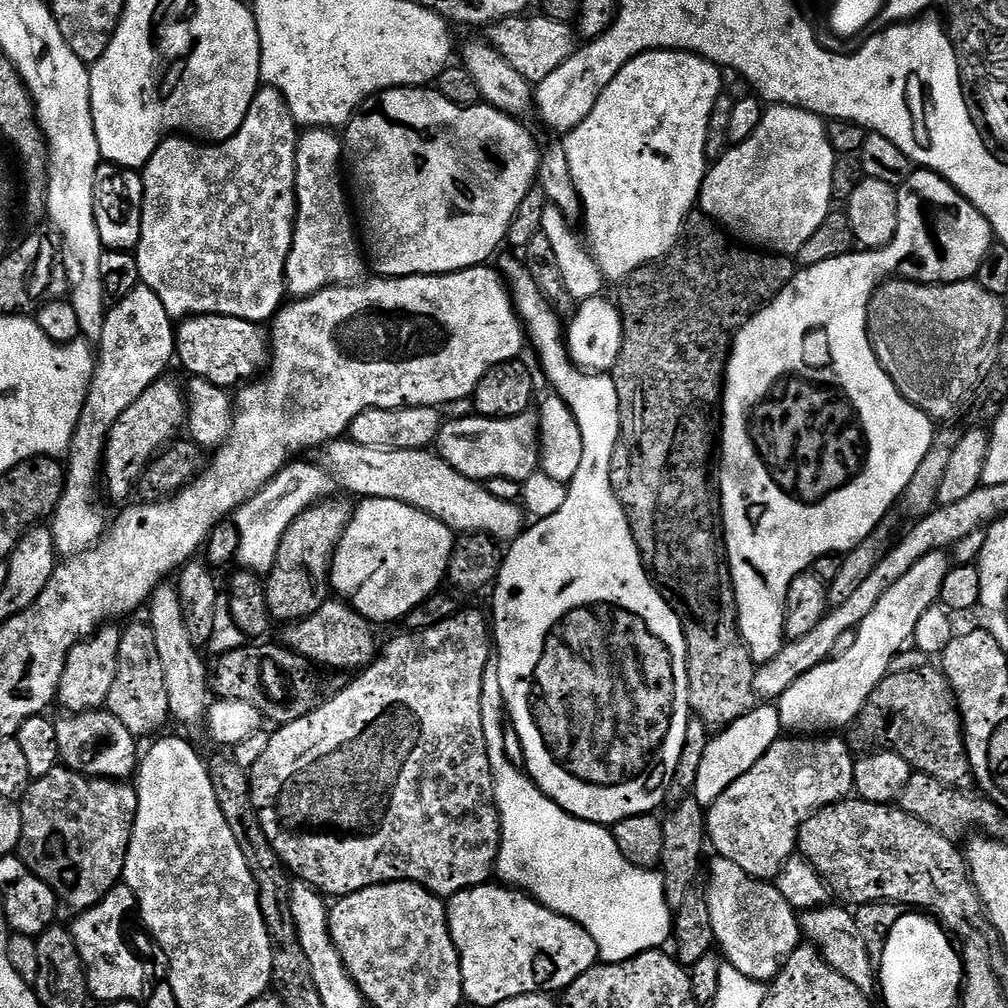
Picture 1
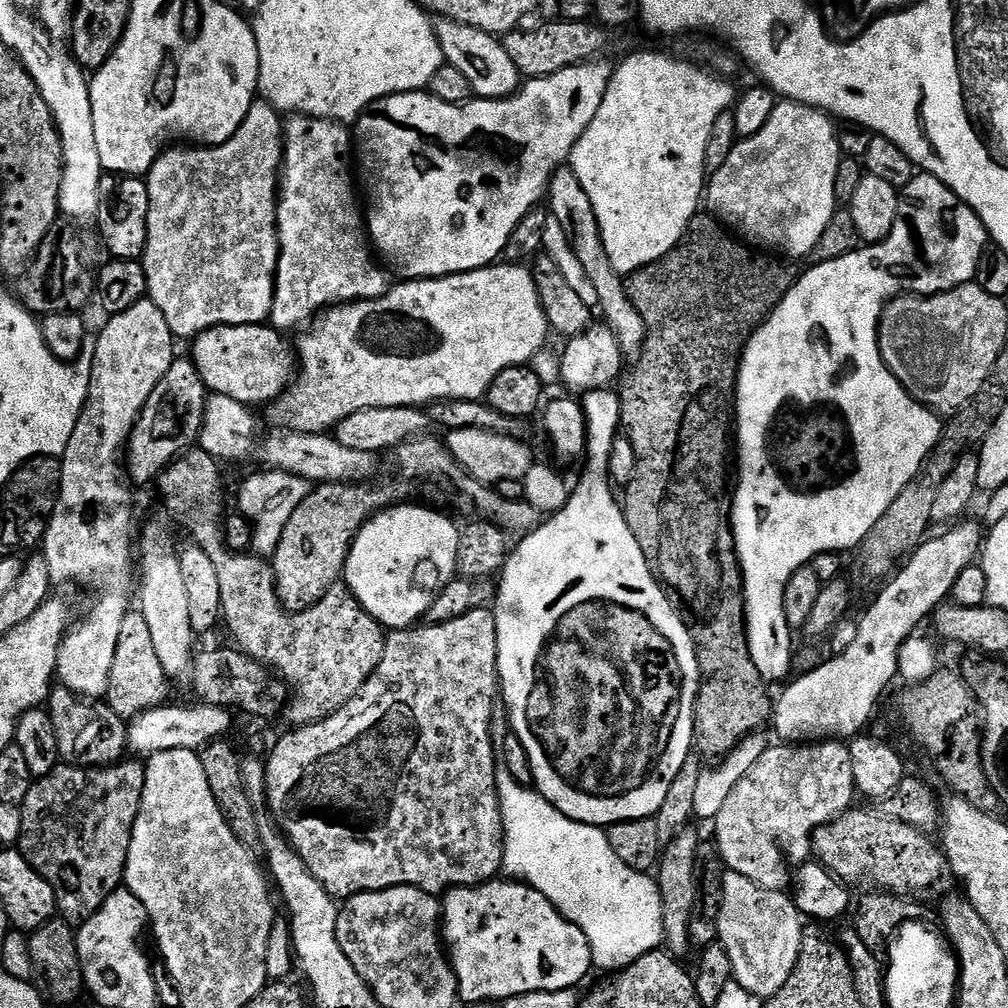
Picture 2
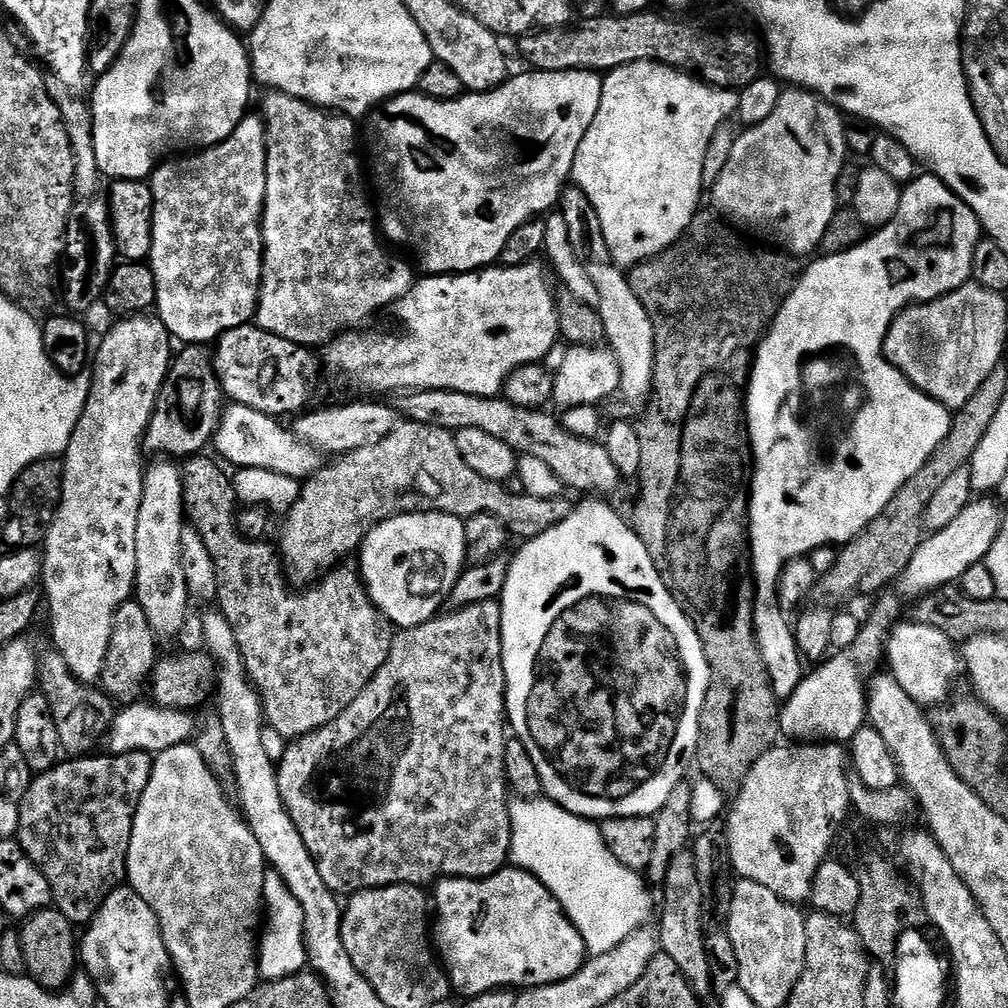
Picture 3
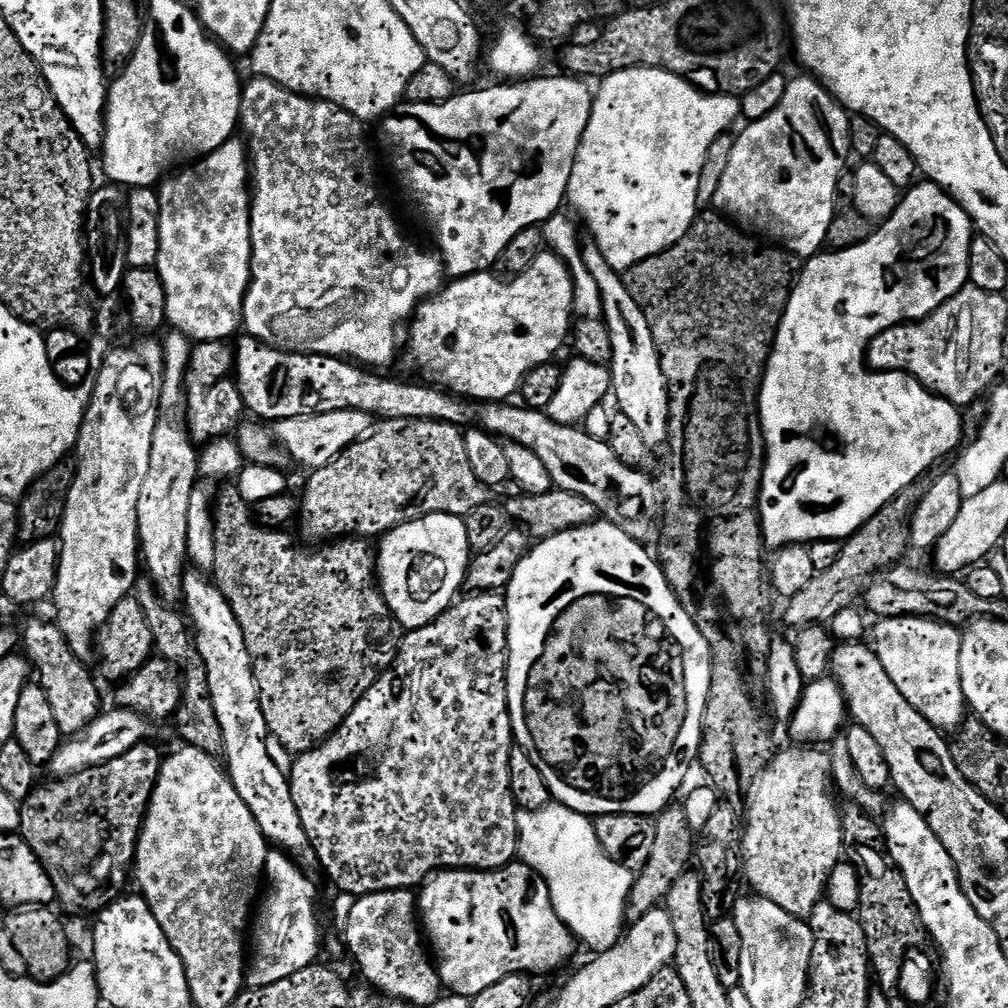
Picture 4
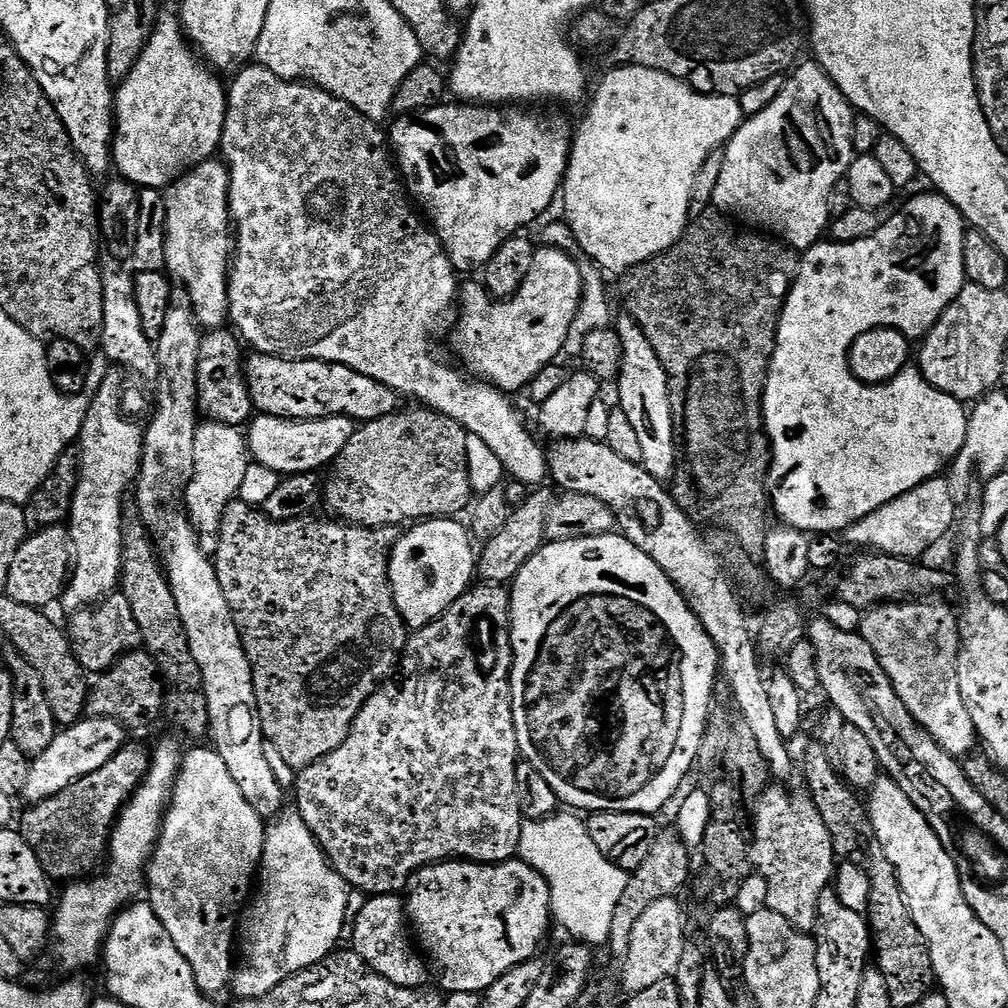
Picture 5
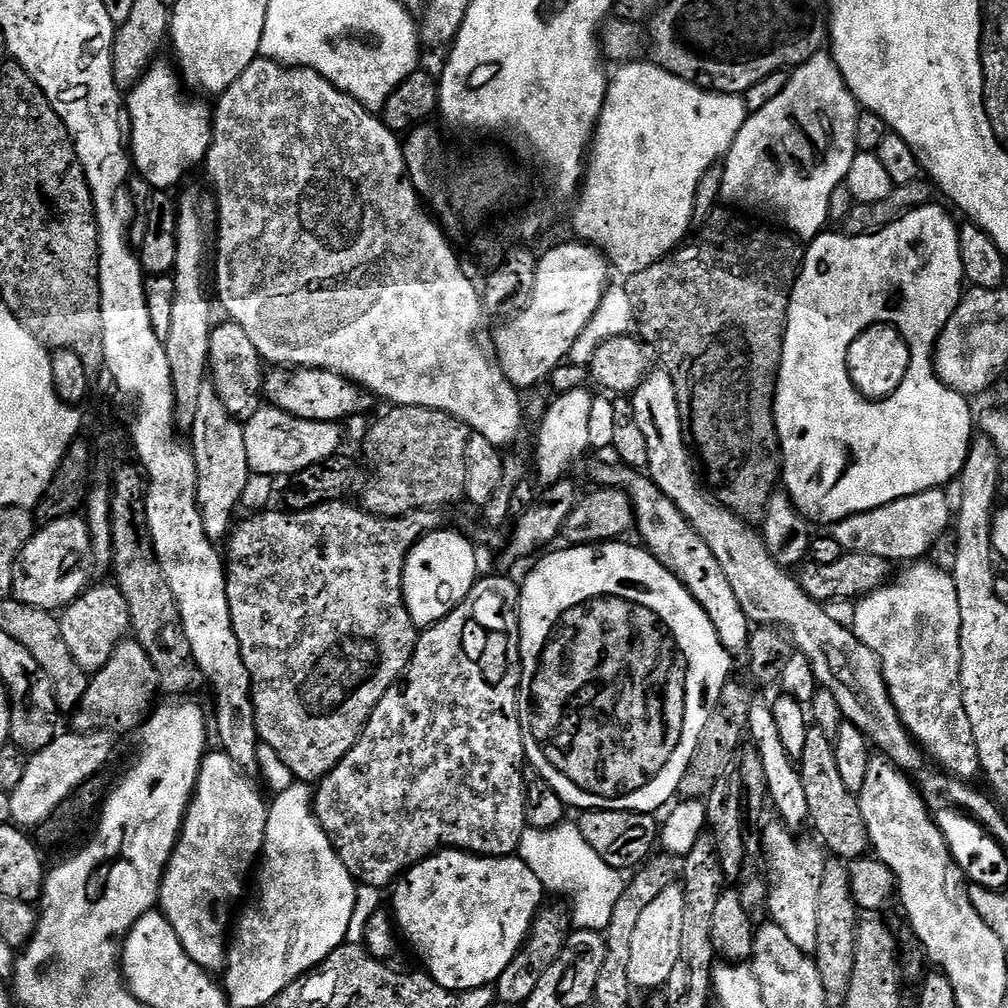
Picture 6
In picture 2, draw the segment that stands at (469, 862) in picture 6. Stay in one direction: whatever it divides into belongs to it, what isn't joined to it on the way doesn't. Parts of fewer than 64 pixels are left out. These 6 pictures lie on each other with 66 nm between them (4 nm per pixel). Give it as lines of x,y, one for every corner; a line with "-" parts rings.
493,878
486,884
473,884
466,888
451,887
442,900
442,940
446,945
446,956
451,961
453,972
457,978
459,999
468,1004
480,1004
483,1000
497,1000
503,1002
521,996
527,992
557,992
558,990
572,990
576,983
594,967
592,959
592,947
582,934
578,925
571,924
557,908
548,901
536,888
523,882
517,882
512,878

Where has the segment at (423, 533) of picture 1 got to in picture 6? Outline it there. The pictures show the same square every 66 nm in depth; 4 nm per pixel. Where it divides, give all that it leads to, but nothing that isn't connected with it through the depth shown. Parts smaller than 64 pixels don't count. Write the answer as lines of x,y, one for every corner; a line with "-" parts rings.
441,530
419,540
404,567
404,601
417,629
430,628
451,614
470,594
477,579
476,548
462,533

